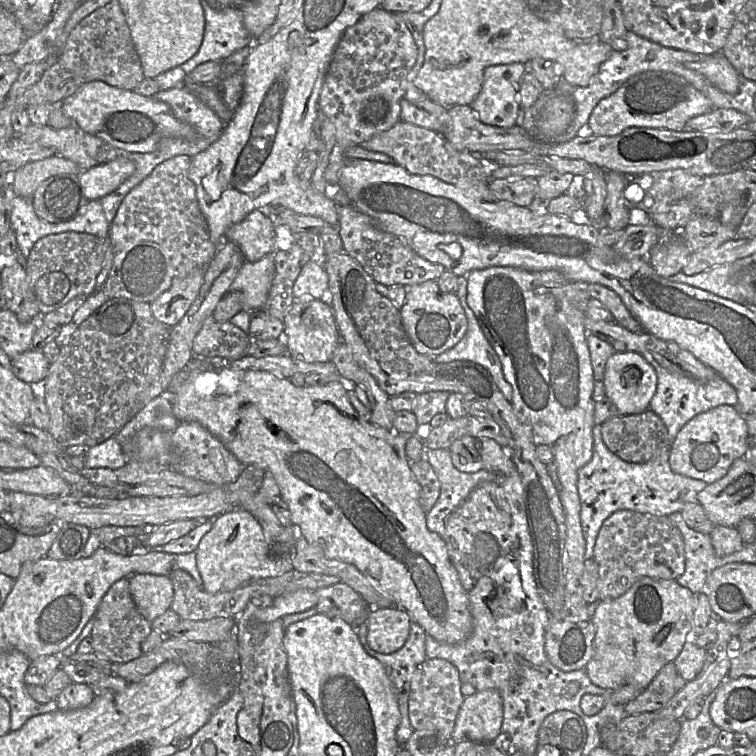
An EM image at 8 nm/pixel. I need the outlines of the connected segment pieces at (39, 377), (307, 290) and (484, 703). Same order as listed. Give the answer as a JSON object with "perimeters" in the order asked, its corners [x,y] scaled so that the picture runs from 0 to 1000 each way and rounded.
{"perimeters":[[[[42,460],[15,476],[19,496],[46,513],[58,504],[65,483],[57,466]]],[[[421,341],[411,343],[398,356],[388,376],[388,393],[397,396],[429,396],[433,392],[434,365]]],[[[659,913],[630,914],[616,922],[606,942],[597,983],[651,983],[663,970],[664,922]]]]}

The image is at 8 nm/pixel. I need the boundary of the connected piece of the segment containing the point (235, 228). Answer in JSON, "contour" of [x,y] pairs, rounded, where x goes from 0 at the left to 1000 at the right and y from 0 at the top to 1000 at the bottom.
{"contour":[[[349,278],[331,280],[320,292],[307,298],[299,317],[312,321],[329,348],[364,333],[361,288]]]}

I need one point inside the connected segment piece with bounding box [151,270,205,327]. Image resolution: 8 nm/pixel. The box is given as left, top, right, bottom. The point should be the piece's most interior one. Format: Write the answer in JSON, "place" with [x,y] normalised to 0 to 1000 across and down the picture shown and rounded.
{"place":[225,406]}

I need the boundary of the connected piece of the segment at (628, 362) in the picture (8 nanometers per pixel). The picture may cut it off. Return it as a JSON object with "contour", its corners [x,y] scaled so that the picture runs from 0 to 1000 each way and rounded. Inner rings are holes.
{"contour":[[[815,466],[802,479],[798,507],[800,525],[815,536],[820,549],[845,548],[860,537],[869,513],[869,495],[865,485],[848,468]]]}

